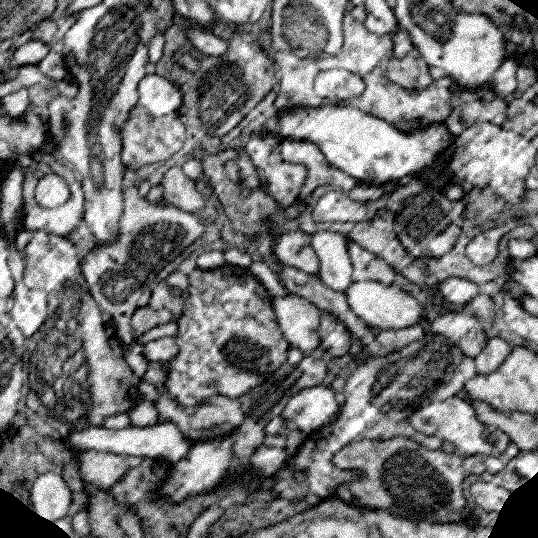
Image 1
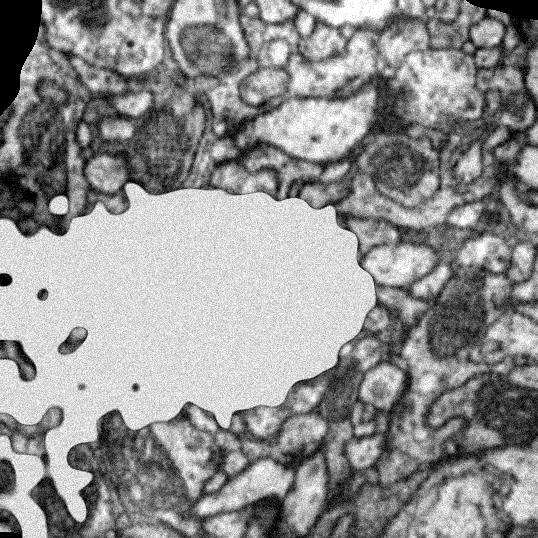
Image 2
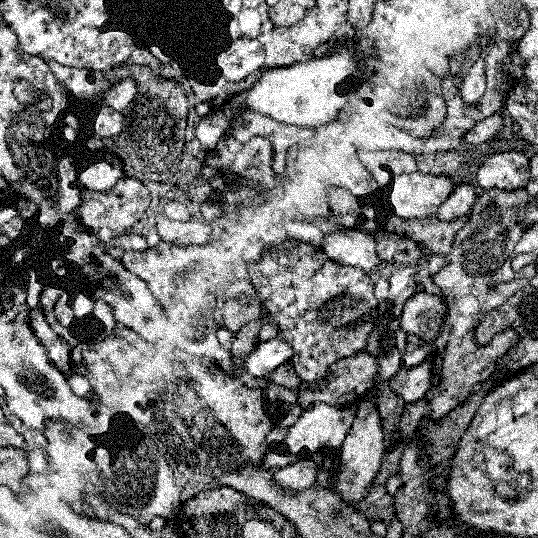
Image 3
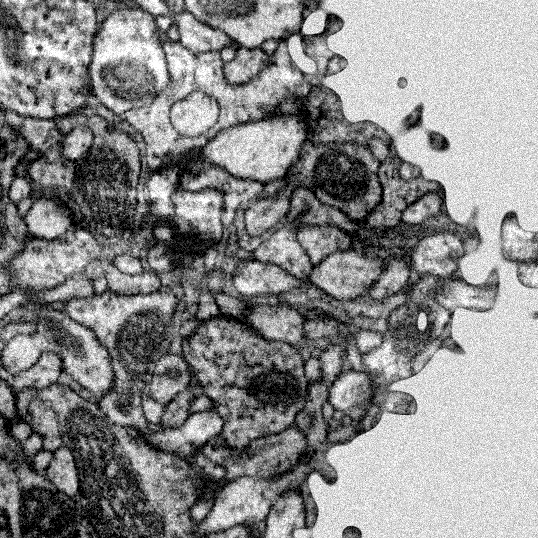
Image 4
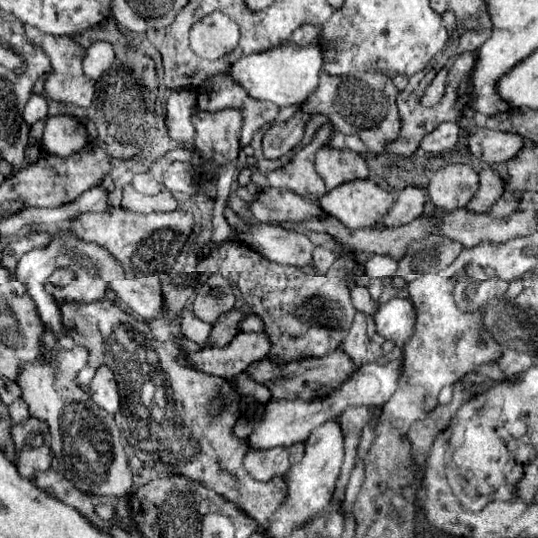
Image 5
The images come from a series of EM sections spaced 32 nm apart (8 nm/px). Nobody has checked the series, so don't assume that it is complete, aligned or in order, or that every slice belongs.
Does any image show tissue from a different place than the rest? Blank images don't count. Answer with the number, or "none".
none

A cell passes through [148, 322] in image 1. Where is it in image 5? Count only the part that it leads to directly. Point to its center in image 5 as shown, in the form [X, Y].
[227, 329]

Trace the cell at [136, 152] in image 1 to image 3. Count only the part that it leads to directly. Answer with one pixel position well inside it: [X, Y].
[105, 214]

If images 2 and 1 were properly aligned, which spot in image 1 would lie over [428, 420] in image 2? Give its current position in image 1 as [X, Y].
[337, 458]

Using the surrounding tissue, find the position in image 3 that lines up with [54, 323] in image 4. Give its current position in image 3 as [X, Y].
[107, 274]

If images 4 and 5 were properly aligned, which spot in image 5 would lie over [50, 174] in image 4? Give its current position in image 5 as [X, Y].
[68, 91]

